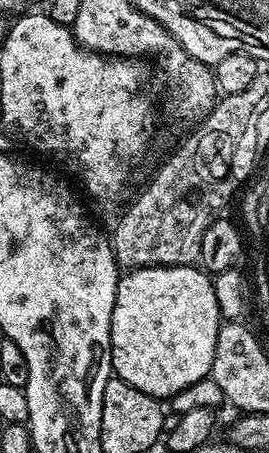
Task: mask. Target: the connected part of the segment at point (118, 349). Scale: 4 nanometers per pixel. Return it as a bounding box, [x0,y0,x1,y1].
[110,266,220,398]

